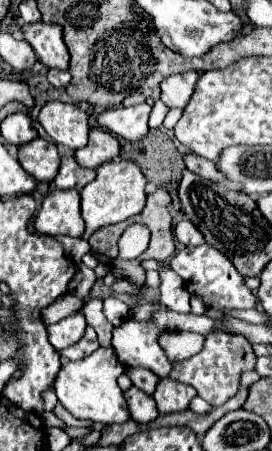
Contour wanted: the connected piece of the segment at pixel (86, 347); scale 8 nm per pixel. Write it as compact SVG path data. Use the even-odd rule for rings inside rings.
M87 326L85 336L83 336L77 344L73 344L73 346L69 346L69 348L61 350L61 356L67 356L69 360L79 360L79 358L89 356L89 354L91 354L91 352L95 352L97 348L99 348L97 334L95 334L95 330L93 330L91 326Z

